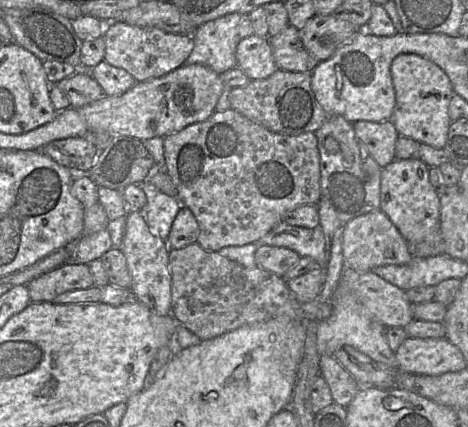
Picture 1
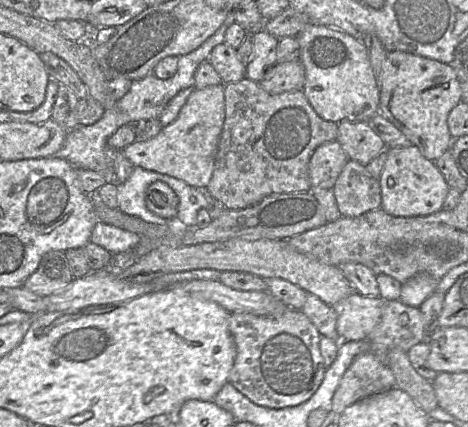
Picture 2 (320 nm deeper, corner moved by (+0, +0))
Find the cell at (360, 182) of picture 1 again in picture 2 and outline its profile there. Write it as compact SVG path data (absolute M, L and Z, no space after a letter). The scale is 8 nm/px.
M351 159L339 174L332 191L343 217L358 217L381 207L379 180L369 174L365 165Z

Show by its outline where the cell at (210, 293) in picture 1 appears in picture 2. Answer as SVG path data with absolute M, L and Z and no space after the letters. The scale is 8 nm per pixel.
M289 308L280 318L230 313L228 328L236 347L229 382L256 405L282 409L307 402L326 372L320 353L320 334L301 311Z

